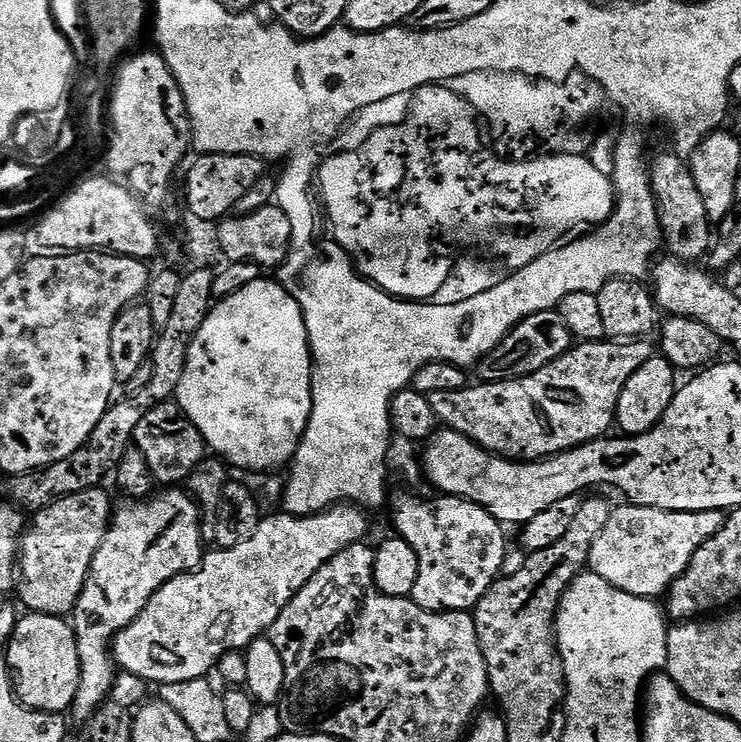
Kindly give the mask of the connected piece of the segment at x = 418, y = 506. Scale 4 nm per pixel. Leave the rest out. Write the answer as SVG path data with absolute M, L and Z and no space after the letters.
M408 494L412 496L400 496L396 500L396 505L393 506L392 512L396 515L396 528L399 539L406 541L418 554L418 582L414 582L414 590L410 599L418 606L422 606L422 610L430 610L431 612L467 612L475 609L476 603L480 601L484 595L490 590L490 586L495 584L498 577L501 575L500 567L504 564L504 532L499 520L495 520L488 511L482 506L478 506L469 500L463 500L460 496L445 496L437 495L437 500L419 500L418 495Z

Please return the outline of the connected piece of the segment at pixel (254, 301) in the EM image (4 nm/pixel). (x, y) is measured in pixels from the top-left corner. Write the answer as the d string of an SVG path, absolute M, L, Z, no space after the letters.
M261 278L250 282L245 288L238 289L232 296L223 297L208 313L206 322L202 322L202 330L198 330L198 334L190 346L190 354L186 358L186 370L182 370L182 382L178 386L174 400L188 415L190 422L194 422L194 426L198 426L205 445L211 451L213 448L216 451L213 453L231 465L233 469L245 468L248 472L268 472L271 468L282 467L283 464L285 467L295 456L312 413L312 351L308 345L304 315L292 294L287 292L275 279Z

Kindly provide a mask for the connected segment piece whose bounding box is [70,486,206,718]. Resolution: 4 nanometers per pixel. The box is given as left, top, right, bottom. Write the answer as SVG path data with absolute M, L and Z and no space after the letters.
M172 486L147 498L128 498L123 502L125 504L121 508L119 505L113 511L108 532L92 556L92 563L88 565L88 580L76 603L76 611L70 617L72 629L76 631L80 659L78 694L71 711L85 718L95 716L102 705L109 703L118 675L118 665L114 659L116 636L126 626L130 626L138 614L142 614L146 602L150 602L150 598L163 584L184 572L196 571L206 555L206 542L200 529L200 508L183 487Z

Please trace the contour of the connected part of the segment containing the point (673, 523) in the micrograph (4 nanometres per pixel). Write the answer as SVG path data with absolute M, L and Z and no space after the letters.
M624 502L621 508L613 507L610 522L606 522L602 534L594 538L594 546L590 546L588 568L594 574L598 574L598 578L606 578L610 586L626 594L649 598L663 597L676 579L690 566L690 560L694 558L698 546L702 546L702 542L718 534L718 530L724 525L724 518L724 512L671 512Z

